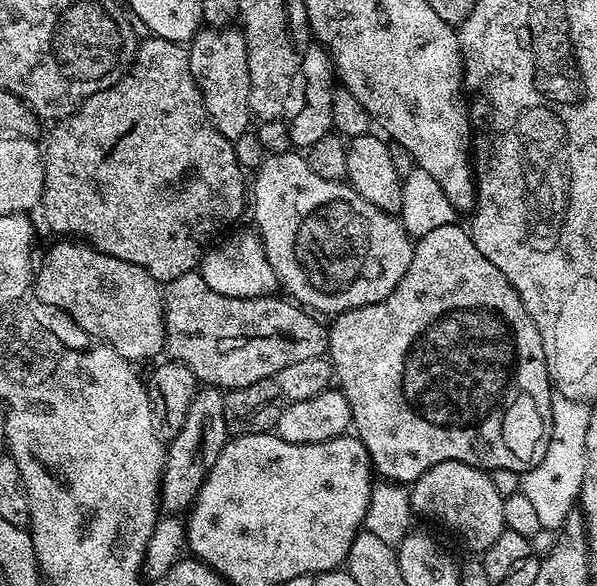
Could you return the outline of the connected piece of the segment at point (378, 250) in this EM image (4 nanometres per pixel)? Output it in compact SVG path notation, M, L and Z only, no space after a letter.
M297 150L267 155L258 166L252 179L252 211L253 207L256 234L281 290L311 312L323 311L329 317L337 317L343 311L379 303L394 292L404 273L408 273L408 265L412 265L414 243L402 227L401 218L376 209L372 201L364 201L349 182L324 181L308 165L305 154Z

